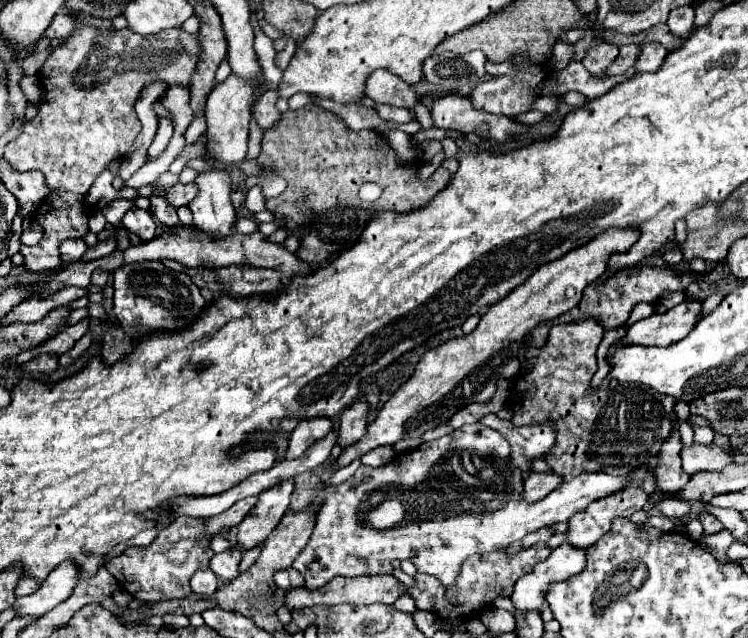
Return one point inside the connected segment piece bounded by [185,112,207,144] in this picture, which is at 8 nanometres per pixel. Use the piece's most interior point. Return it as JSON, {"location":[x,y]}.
{"location":[198,126]}

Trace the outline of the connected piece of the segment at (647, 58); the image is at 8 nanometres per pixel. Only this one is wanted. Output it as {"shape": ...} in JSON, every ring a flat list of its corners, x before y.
{"shape":[[657,42,643,44,643,52,641,52,641,56,635,64,635,70,637,72,657,72,667,54,669,54,669,50,663,48,661,44,657,44]]}

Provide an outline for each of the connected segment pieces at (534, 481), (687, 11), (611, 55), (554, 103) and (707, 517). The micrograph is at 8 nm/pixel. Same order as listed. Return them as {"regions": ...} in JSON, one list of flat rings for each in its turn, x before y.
{"regions":[[[531,472,527,478,525,478,525,500,527,502,537,502,541,498,545,498,545,494,553,492,559,484,561,484,561,476,557,476,555,472,549,472,549,474,535,474]],[[679,6,675,8,671,14,669,14,669,20,667,20,667,26,671,28,671,32,679,38,687,38,691,28,693,28,693,18,695,18,695,12,693,12,693,6]],[[603,42,603,44,599,44,599,46,587,50,587,54,585,54,585,58,583,58,583,64,585,64,585,68,587,68,595,78,601,78,601,80,603,80,603,78,607,78,605,70,607,70,609,64,617,58,617,54,619,54,619,48,617,48,617,46]],[[541,96,541,98,537,98,533,108,539,112,545,112,545,114,553,114,559,108,559,100,557,100,557,96]],[[705,512,705,514,701,514,699,516,699,522,703,524,703,530,705,530,705,534,715,534,715,532,719,532,719,530,723,530,723,524,713,516,713,514,709,514,709,512]]]}

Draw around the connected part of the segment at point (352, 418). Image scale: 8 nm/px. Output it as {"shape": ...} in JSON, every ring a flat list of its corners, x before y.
{"shape":[[357,398,349,410,343,410,339,416,339,444,341,448,347,448,355,444,357,440,363,438,367,430,367,414,369,414,369,404,365,398]]}

